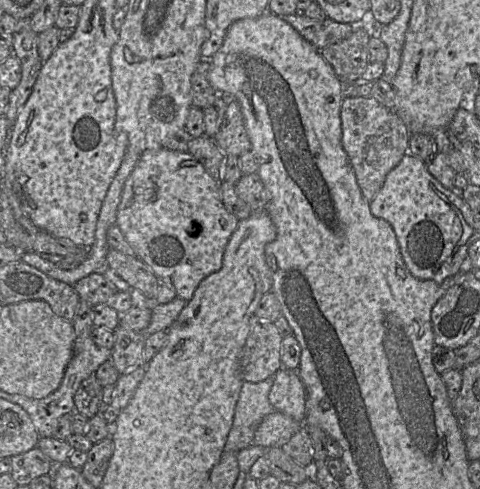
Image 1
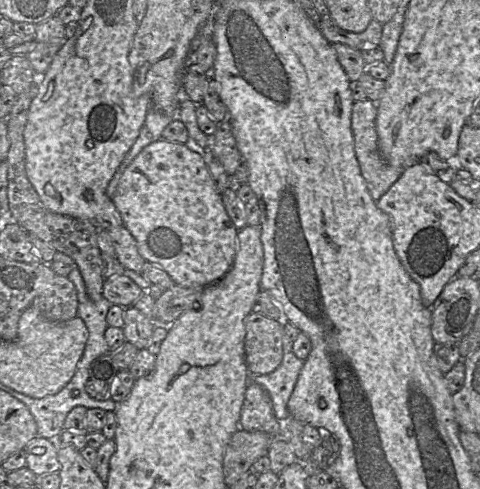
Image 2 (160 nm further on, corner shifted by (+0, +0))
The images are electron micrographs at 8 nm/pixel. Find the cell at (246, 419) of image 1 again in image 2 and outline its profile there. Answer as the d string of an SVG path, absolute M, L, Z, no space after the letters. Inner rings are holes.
M284 332L281 364L269 374L250 375L249 372L249 380L268 392L277 419L291 417L288 401L304 365L304 361L294 354L292 345L293 341Z

